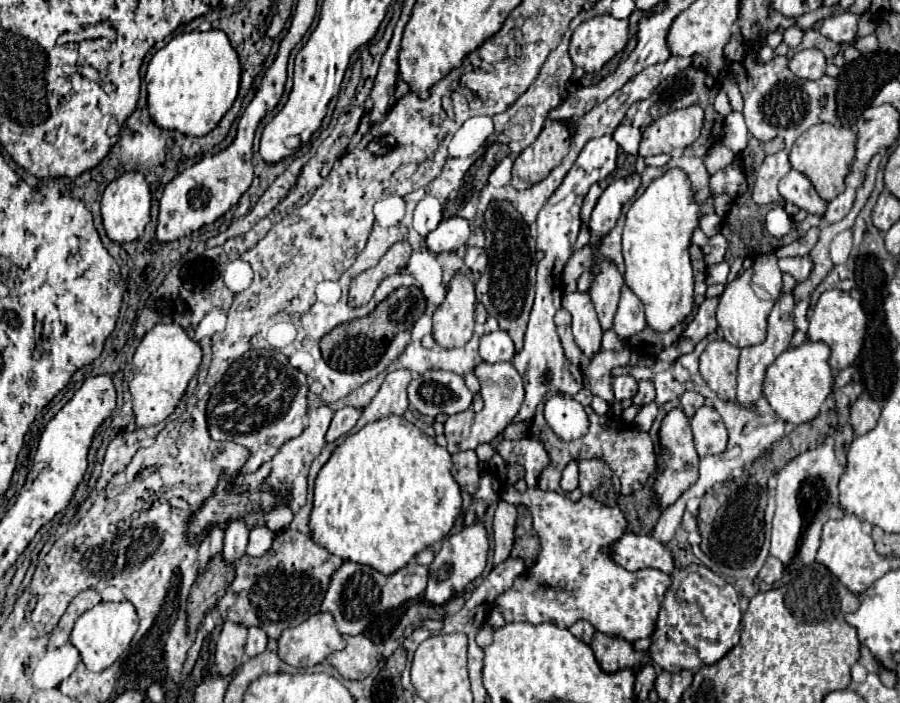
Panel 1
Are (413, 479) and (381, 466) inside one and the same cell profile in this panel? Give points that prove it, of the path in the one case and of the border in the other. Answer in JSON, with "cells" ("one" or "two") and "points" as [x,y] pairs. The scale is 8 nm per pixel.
{"cells":"one","points":[[403,469]]}

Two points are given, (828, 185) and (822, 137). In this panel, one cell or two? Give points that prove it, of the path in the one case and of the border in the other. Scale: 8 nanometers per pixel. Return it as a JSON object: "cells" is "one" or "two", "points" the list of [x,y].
{"cells":"one","points":[[819,160]]}

